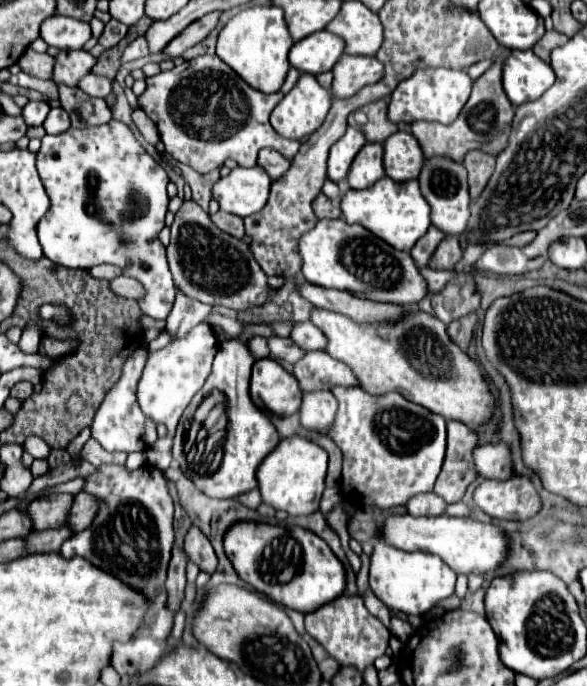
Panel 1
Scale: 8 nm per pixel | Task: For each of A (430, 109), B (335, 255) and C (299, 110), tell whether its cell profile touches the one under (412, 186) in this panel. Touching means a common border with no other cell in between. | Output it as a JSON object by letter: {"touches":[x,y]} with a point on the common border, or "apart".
{"A":"apart","B":{"touches":[374,235]},"C":"apart"}

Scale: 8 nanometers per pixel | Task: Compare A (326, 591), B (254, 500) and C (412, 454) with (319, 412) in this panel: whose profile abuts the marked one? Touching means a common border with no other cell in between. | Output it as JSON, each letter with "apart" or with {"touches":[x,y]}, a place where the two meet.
{"A":"apart","B":"apart","C":{"touches":[335,411]}}

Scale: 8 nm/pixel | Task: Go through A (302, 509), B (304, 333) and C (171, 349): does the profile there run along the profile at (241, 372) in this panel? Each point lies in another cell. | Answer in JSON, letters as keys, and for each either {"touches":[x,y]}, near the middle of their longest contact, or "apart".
{"A":{"touches":[261,461]},"B":"apart","C":{"touches":[190,402]}}

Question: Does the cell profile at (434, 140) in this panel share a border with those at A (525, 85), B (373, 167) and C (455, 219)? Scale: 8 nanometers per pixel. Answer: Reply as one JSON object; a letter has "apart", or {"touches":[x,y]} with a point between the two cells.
{"A":{"touches":[502,84]},"B":"apart","C":{"touches":[444,155]}}

